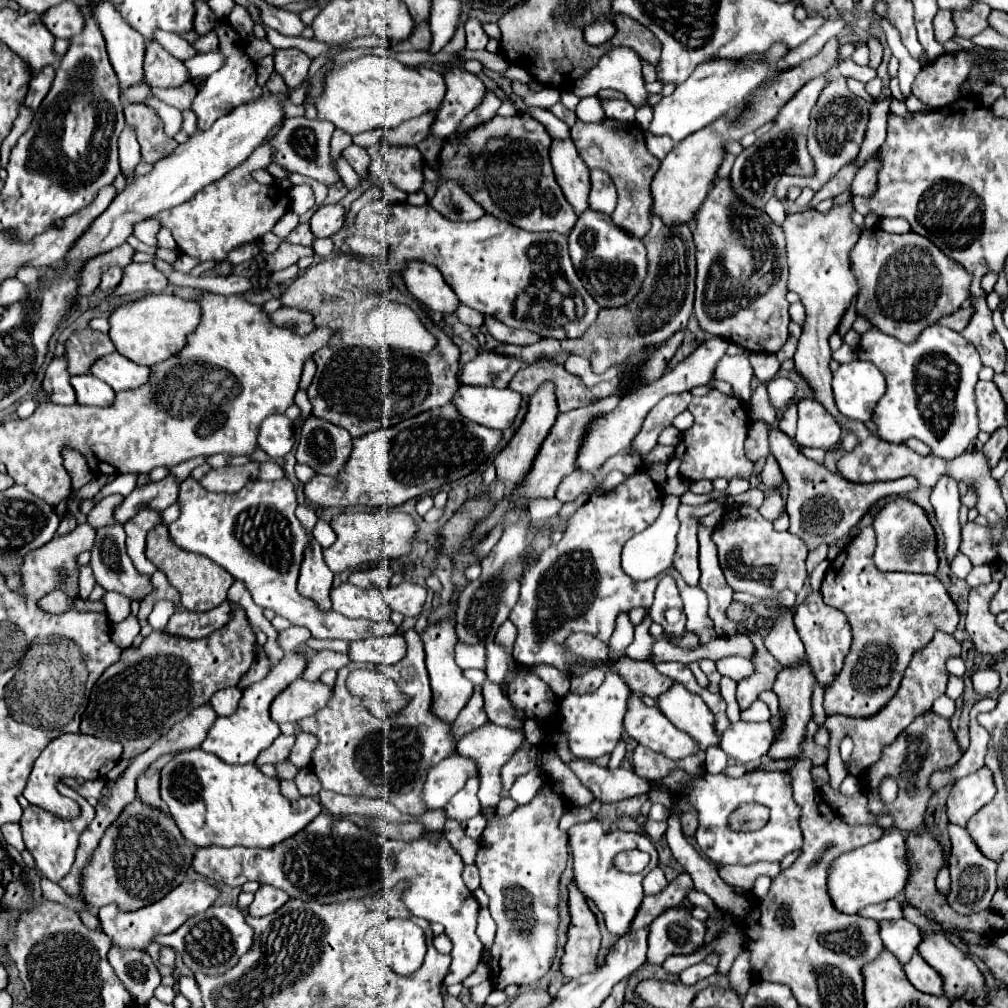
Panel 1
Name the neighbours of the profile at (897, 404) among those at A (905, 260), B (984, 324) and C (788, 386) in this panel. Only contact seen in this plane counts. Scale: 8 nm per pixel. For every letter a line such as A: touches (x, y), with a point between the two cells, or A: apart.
A: touches (899, 339)
B: touches (973, 346)
C: apart

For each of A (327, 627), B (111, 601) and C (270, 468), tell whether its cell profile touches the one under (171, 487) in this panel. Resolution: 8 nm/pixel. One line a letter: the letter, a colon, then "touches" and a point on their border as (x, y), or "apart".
A: touches (179, 492)
B: apart
C: apart

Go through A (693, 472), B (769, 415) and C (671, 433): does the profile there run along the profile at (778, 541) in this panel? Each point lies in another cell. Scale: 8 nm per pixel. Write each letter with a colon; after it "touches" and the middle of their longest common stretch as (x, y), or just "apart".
A: apart
B: apart
C: apart

